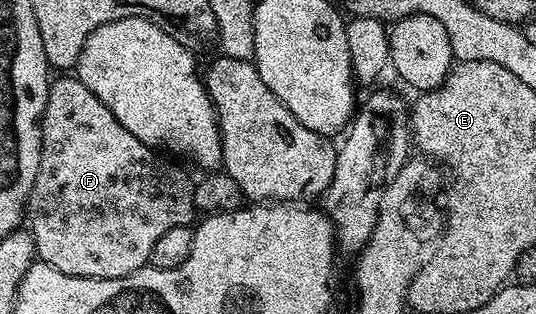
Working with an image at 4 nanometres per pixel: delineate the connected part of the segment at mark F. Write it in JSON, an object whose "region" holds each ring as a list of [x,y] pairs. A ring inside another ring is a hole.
{"region":[[[60,76],[57,78],[60,79],[57,82],[55,79],[49,85],[46,108],[44,109],[44,115],[40,118],[38,176],[34,180],[31,192],[28,193],[26,207],[26,226],[36,244],[36,257],[46,265],[58,268],[58,272],[78,276],[79,278],[121,278],[122,276],[130,276],[142,269],[143,266],[151,263],[154,244],[158,244],[158,240],[164,233],[170,232],[170,228],[193,225],[192,217],[197,217],[198,214],[194,204],[193,179],[188,179],[188,174],[182,167],[168,167],[162,159],[156,158],[157,151],[153,147],[142,144],[142,140],[138,140],[138,136],[130,136],[130,132],[126,132],[126,128],[122,128],[122,124],[118,124],[114,112],[110,112],[110,108],[106,108],[106,104],[102,104],[102,100],[98,100],[98,96],[94,96],[94,92],[90,92],[90,88],[86,88],[86,84],[82,84],[79,78],[75,76]]]}

